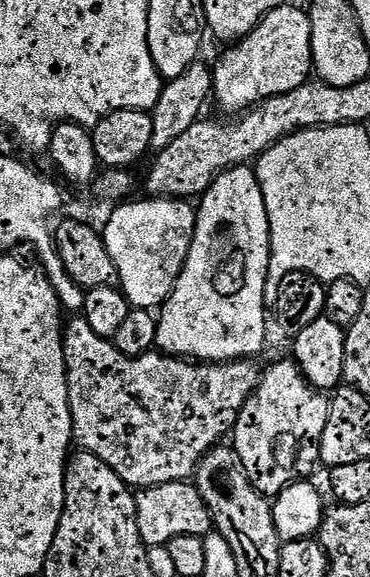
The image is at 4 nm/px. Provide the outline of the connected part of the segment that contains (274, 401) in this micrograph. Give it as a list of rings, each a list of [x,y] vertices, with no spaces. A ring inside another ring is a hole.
[[[292,358],[279,361],[270,372],[264,373],[261,383],[237,415],[237,424],[231,433],[231,447],[239,454],[251,482],[262,494],[276,498],[289,484],[308,477],[305,475],[309,467],[318,463],[321,454],[321,435],[327,426],[329,401],[328,395],[314,390],[306,383],[297,361]]]

